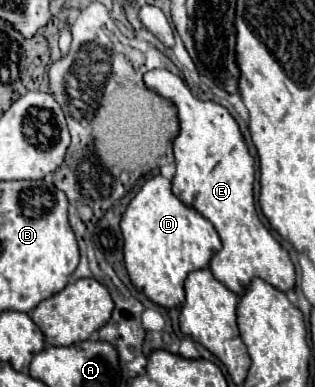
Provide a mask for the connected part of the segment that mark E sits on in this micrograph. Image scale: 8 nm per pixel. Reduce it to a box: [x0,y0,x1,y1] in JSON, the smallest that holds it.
[144,70,296,296]

